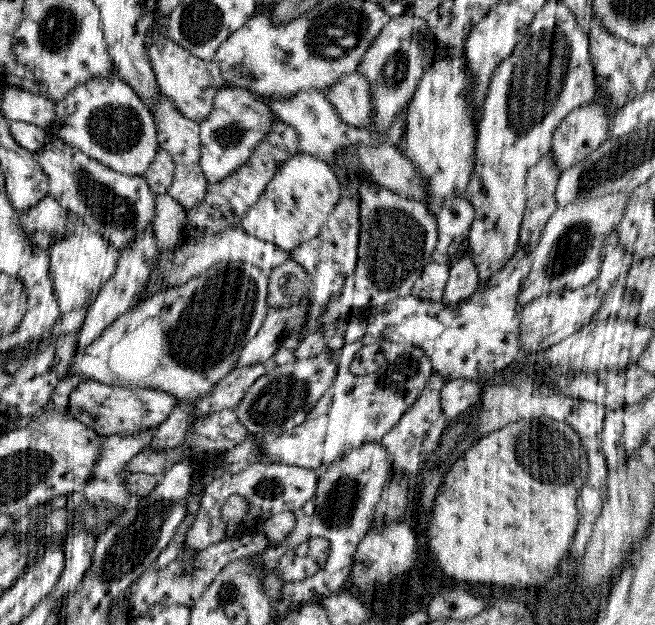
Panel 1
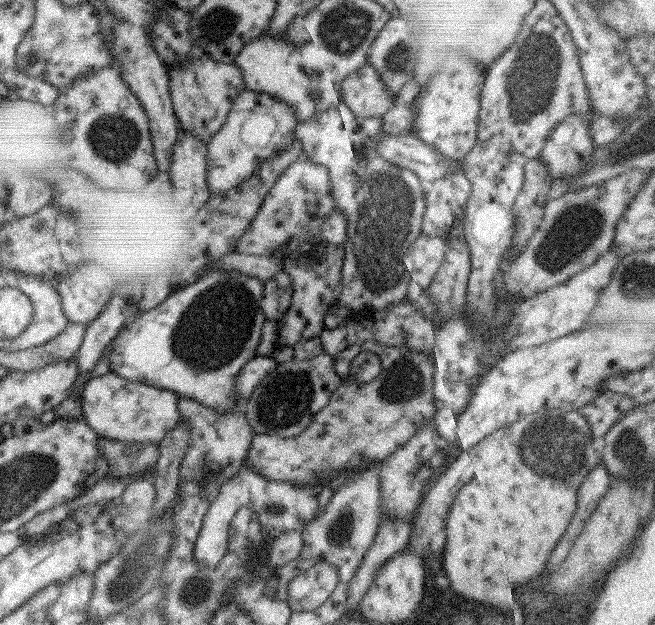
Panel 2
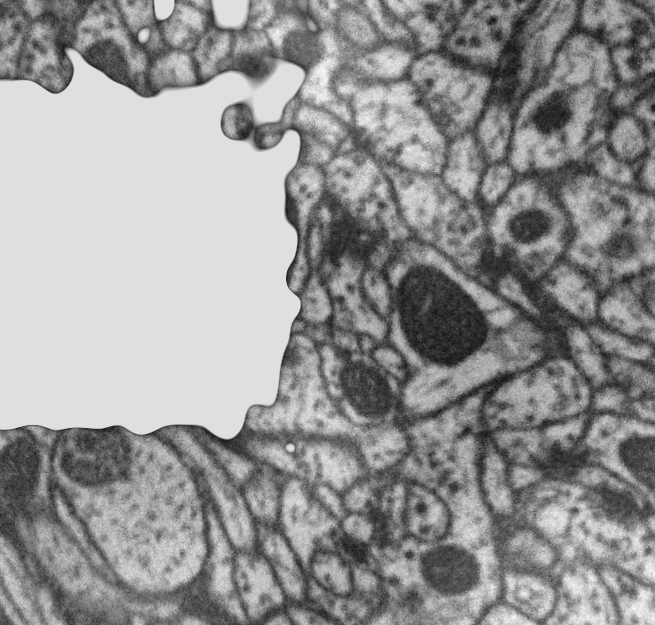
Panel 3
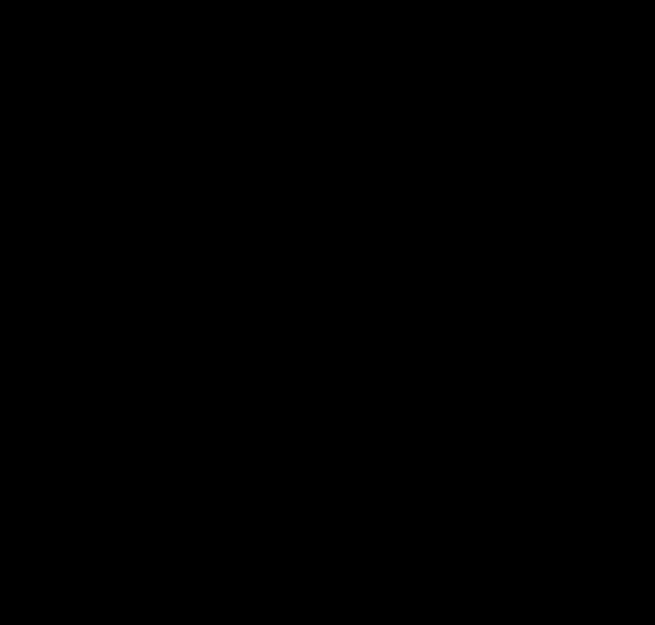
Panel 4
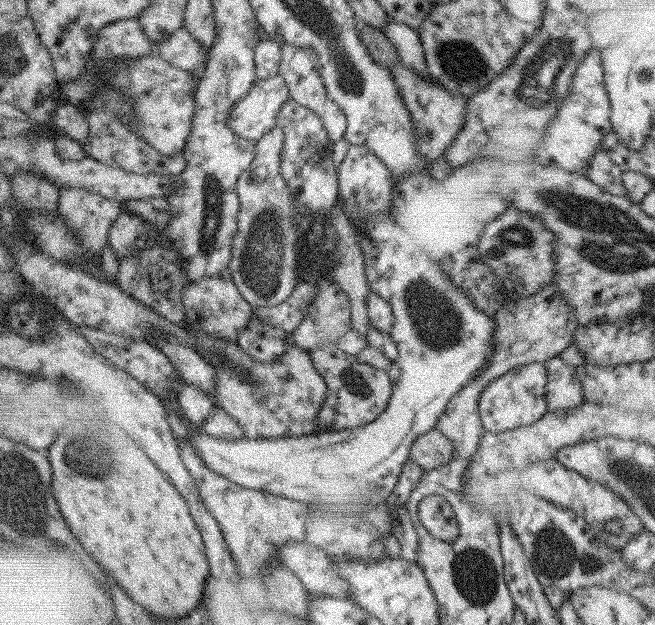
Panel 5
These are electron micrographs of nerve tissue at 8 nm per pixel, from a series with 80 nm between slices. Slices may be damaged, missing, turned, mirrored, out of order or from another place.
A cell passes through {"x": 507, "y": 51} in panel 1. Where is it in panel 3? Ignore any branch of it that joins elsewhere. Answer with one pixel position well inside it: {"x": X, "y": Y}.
{"x": 139, "y": 9}

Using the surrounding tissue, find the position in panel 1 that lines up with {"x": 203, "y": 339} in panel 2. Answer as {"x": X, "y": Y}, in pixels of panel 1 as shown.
{"x": 199, "y": 340}

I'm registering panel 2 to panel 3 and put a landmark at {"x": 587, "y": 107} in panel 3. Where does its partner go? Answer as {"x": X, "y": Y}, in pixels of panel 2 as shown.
{"x": 79, "y": 134}

